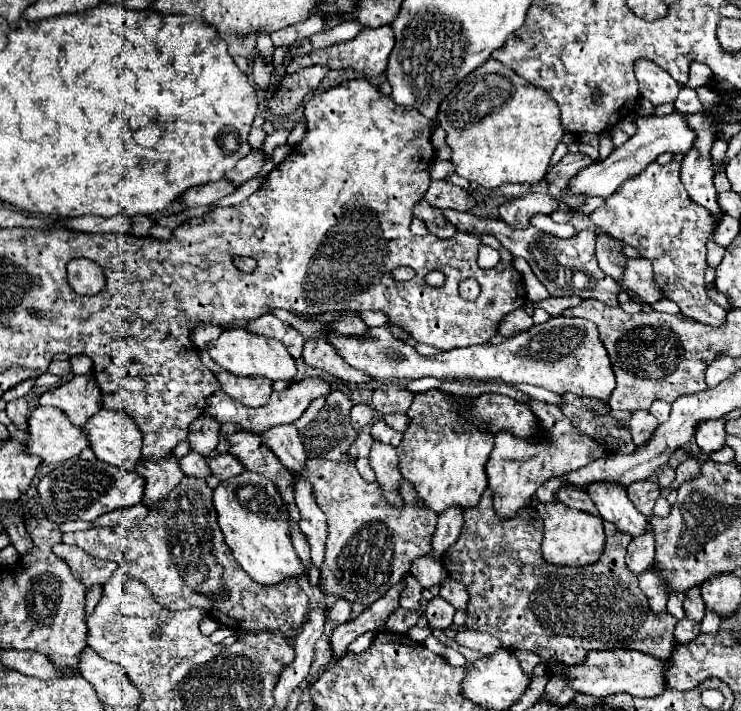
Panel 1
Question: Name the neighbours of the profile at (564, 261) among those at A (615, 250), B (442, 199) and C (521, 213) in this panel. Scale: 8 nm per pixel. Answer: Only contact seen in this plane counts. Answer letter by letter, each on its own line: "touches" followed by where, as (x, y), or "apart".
A: touches (598, 263)
B: touches (456, 210)
C: touches (511, 226)

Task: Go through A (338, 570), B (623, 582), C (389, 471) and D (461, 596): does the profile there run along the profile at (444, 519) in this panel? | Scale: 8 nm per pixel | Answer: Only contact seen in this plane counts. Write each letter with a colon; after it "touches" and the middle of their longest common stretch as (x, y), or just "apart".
A: touches (433, 534)
B: touches (459, 534)
C: apart
D: apart

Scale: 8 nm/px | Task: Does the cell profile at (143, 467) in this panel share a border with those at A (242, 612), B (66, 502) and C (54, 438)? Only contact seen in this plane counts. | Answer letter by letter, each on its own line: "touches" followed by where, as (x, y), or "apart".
A: touches (168, 493)
B: touches (144, 483)
C: apart

